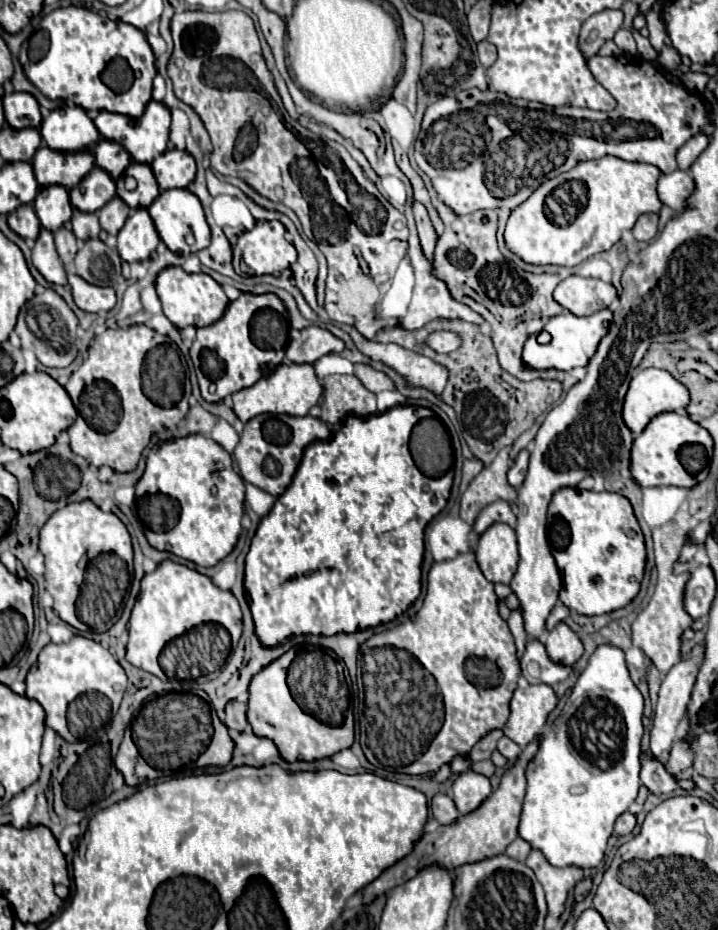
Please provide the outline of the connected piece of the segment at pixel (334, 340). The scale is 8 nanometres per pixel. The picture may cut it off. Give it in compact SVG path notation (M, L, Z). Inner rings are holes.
M311 325L301 329L301 337L293 339L287 347L287 359L293 363L315 363L327 353L341 353L343 341L323 327Z

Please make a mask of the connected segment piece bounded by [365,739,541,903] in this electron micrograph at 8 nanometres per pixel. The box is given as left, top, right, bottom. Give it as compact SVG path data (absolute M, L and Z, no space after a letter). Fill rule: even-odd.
M535 739L521 751L515 765L505 769L505 773L499 781L499 787L475 811L471 811L467 815L459 815L459 819L451 825L439 825L433 833L425 833L413 845L409 855L405 855L395 865L387 867L375 881L371 881L365 887L365 903L371 903L377 895L383 895L389 889L409 881L413 875L417 875L419 869L423 869L427 865L435 863L445 869L455 869L463 863L473 863L473 861L481 861L485 857L503 853L507 849L507 845L519 835L517 829L519 829L519 821L521 821L521 807L523 807L523 797L525 797L525 787L527 787L525 769L527 769L527 763L535 757L539 743L541 743L541 739Z

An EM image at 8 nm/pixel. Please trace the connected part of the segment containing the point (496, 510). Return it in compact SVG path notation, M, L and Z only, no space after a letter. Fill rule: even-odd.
M495 501L489 507L485 507L485 511L481 511L481 515L477 517L473 529L477 531L477 535L481 535L487 527L491 527L493 523L507 523L509 527L515 527L515 513L511 509L511 505L507 501Z

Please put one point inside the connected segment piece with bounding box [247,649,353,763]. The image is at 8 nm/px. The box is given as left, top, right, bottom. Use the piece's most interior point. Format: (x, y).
(273, 713)

